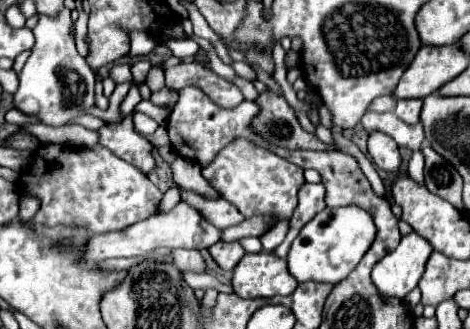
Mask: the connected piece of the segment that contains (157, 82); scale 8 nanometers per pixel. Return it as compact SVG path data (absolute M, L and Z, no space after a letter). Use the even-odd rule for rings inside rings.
M152 67L145 83L148 85L151 92L156 92L165 87L164 71L157 67Z

